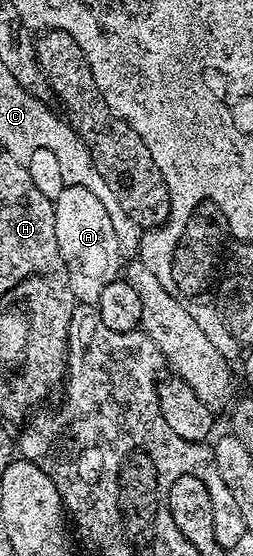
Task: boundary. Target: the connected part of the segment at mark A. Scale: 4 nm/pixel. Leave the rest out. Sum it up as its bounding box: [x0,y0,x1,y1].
[53,186,121,306]

